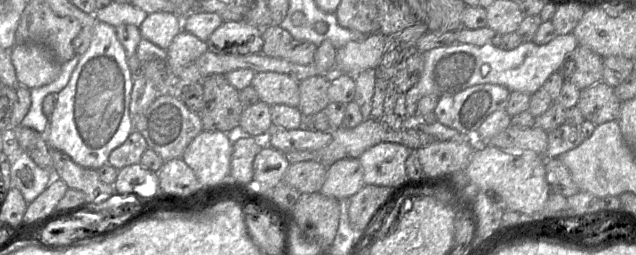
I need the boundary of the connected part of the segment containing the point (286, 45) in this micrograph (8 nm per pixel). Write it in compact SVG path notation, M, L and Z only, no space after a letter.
M270 25L262 29L262 53L269 57L284 59L298 65L313 63L317 46L295 39L279 25Z

